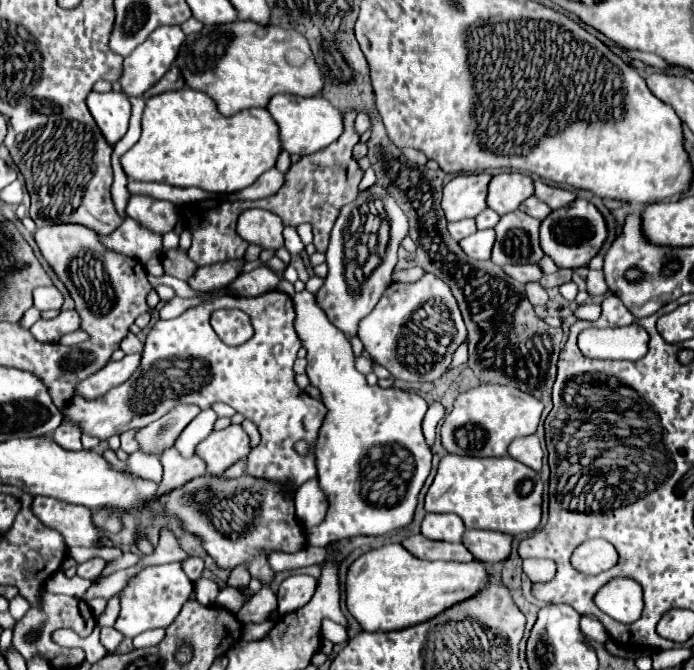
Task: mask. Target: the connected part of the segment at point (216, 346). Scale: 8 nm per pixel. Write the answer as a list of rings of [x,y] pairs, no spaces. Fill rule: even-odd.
[[[272,290],[272,292],[266,292],[256,298],[224,296],[224,298],[216,298],[216,300],[206,300],[204,304],[186,310],[182,316],[178,316],[174,320],[158,320],[144,342],[142,360],[140,360],[140,366],[136,368],[136,372],[132,374],[132,378],[126,380],[124,384],[112,388],[108,394],[94,398],[94,400],[84,400],[84,398],[76,396],[76,400],[70,402],[62,410],[62,416],[66,420],[70,420],[72,424],[80,426],[82,434],[88,434],[88,436],[94,436],[100,440],[108,440],[114,434],[120,436],[132,428],[138,430],[138,428],[148,426],[150,422],[162,418],[166,412],[170,412],[178,404],[196,404],[200,408],[210,408],[212,402],[226,402],[236,412],[240,412],[244,418],[252,420],[258,426],[260,436],[262,436],[260,444],[246,458],[248,464],[246,464],[244,474],[248,474],[252,478],[270,480],[280,488],[280,492],[284,492],[286,496],[294,496],[296,488],[300,488],[300,484],[316,478],[314,458],[300,456],[294,450],[294,442],[306,440],[312,444],[316,440],[318,428],[320,428],[324,414],[326,414],[324,404],[316,398],[310,398],[294,382],[292,364],[296,360],[296,352],[302,346],[300,338],[296,336],[296,330],[294,330],[294,318],[296,318],[296,314],[294,314],[292,298],[286,296],[284,292]],[[218,309],[238,309],[246,312],[250,316],[252,326],[254,326],[254,336],[248,342],[244,342],[242,346],[226,346],[218,338],[214,328],[210,326],[210,316],[214,310]]]

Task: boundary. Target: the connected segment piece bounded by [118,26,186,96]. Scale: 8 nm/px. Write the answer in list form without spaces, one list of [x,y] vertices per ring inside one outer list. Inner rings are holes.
[[[160,26],[144,44],[140,44],[126,60],[120,74],[120,86],[126,94],[142,96],[156,84],[170,64],[176,60],[186,34],[180,26]]]

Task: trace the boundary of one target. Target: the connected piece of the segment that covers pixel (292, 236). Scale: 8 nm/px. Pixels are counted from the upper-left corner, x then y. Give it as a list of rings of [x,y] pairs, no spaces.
[[[284,228],[284,240],[286,240],[286,250],[290,254],[300,254],[304,250],[304,244],[300,240],[300,236],[296,234],[296,228]]]

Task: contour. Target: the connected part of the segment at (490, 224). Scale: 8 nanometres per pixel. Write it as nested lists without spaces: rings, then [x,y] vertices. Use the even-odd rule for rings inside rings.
[[[486,208],[486,210],[482,210],[482,212],[476,216],[476,226],[478,226],[478,230],[494,228],[494,226],[498,224],[498,220],[500,220],[500,216],[498,216],[492,208]]]

